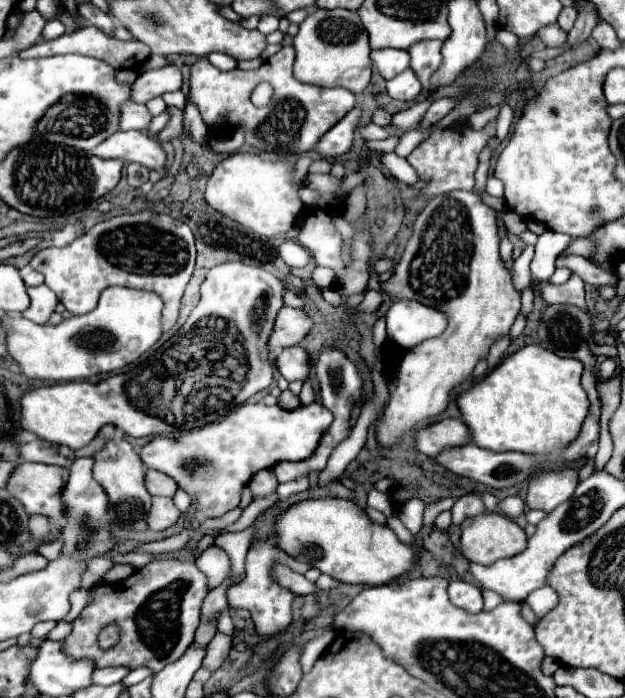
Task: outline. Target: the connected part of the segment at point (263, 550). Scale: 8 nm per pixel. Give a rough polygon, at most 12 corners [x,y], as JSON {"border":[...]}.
{"border":[[275,540],[251,546],[245,578],[227,592],[229,606],[251,608],[257,634],[277,636],[293,618],[293,594],[273,578],[285,564]]}

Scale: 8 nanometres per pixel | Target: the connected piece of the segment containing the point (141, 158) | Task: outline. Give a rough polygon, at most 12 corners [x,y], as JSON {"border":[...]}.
{"border":[[119,130],[93,148],[99,158],[163,170],[167,154],[147,132]]}

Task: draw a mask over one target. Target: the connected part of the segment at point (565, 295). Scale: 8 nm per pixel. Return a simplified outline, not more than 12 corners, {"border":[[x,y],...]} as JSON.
{"border":[[573,273],[563,286],[543,284],[541,298],[585,308],[585,282]]}

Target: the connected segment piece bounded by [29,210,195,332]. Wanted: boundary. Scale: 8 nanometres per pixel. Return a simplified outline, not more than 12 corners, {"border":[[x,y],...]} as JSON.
{"border":[[103,220],[29,266],[73,314],[109,286],[157,292],[169,332],[193,274],[185,222]]}

